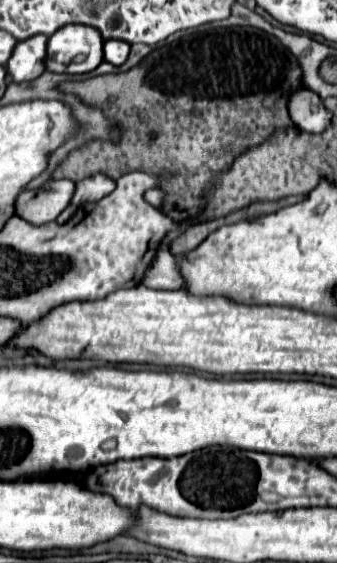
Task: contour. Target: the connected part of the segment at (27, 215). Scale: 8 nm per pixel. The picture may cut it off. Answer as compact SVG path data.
M51 180L43 188L25 190L17 198L17 214L31 224L45 224L55 220L73 196L75 184L69 180Z

